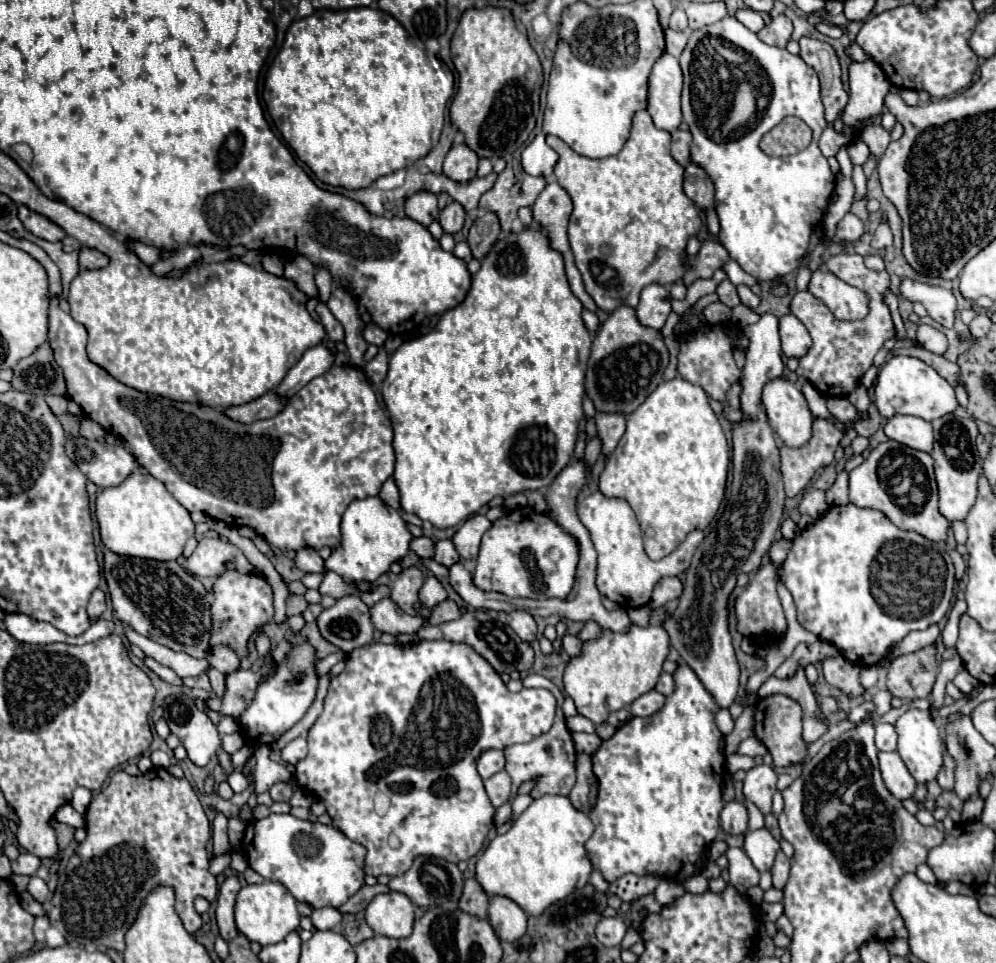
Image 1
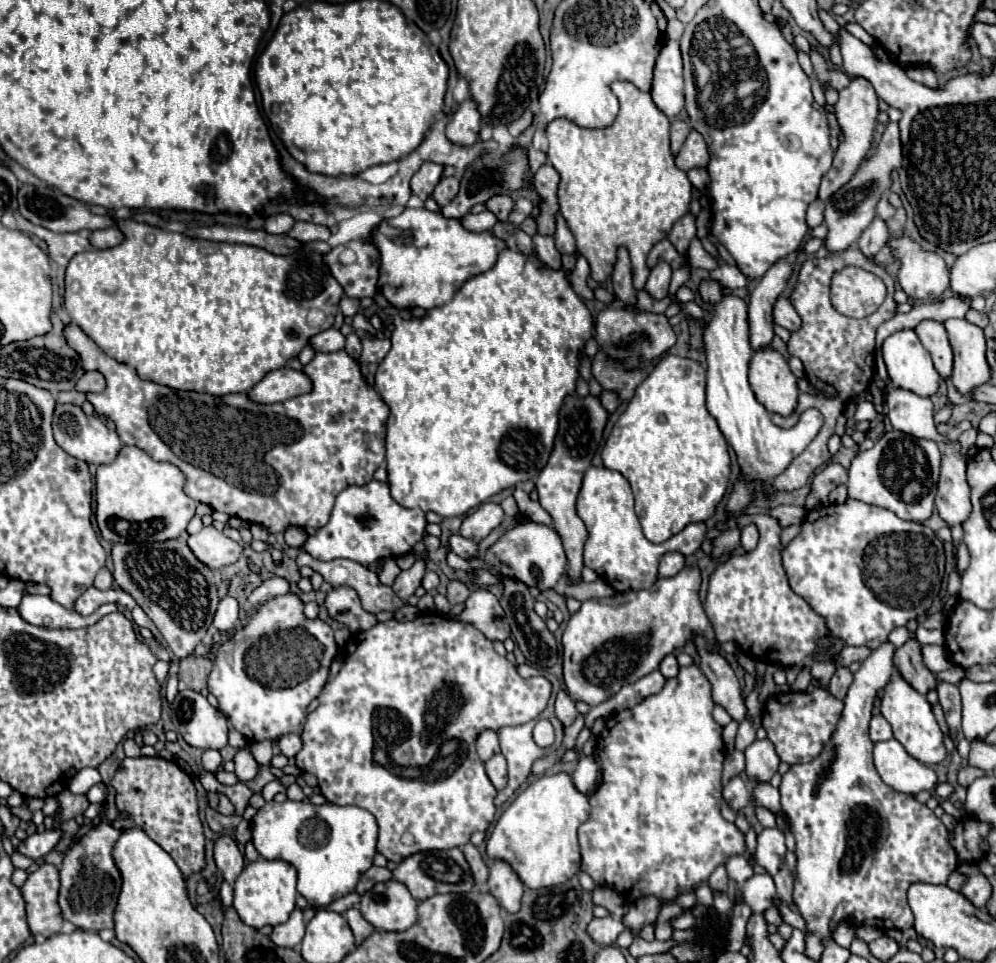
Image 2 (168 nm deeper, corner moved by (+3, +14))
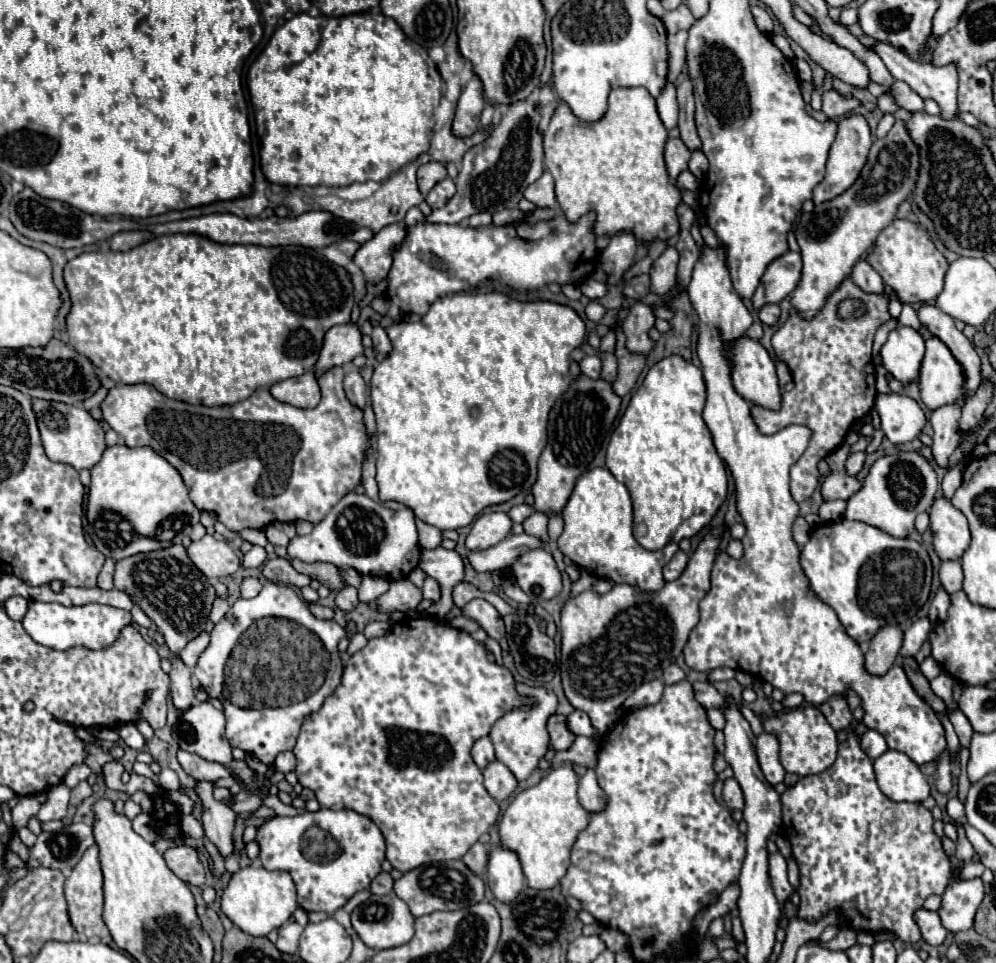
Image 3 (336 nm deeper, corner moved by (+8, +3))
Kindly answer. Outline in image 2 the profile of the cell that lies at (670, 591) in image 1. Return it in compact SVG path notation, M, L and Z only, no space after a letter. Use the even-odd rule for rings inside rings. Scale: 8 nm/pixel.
M667 553L659 561L659 577L673 577L685 567L685 557L681 553Z

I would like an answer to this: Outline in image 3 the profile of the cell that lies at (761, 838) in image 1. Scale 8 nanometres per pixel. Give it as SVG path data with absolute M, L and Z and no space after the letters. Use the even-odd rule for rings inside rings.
M780 852L770 856L770 882L774 888L774 894L778 898L780 904L784 904L784 900L790 900L794 888L788 882L788 874L786 874L786 860Z

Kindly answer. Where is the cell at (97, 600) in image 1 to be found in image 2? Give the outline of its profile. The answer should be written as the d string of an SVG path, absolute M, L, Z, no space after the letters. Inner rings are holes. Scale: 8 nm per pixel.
M103 567L99 573L97 573L97 577L95 577L95 583L93 583L93 587L97 587L97 589L109 589L111 587L111 583L113 583L113 575Z

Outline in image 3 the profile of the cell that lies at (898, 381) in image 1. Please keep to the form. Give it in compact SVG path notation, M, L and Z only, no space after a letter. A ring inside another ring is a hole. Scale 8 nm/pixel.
M898 326L888 334L880 350L884 368L902 382L918 380L918 370L924 358L924 338L910 326Z

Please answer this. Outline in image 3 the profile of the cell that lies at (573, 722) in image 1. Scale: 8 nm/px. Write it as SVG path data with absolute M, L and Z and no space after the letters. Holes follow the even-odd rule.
M574 710L568 718L566 718L566 724L568 724L568 730L574 732L576 736L594 736L596 730L592 728L592 722L588 718L586 712L580 712L580 710Z

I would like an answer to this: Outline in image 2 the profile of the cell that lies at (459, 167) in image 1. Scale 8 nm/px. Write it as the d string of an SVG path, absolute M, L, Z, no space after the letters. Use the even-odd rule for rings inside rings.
M467 99L453 115L447 125L445 135L453 145L473 145L479 139L481 129L481 115L471 99Z

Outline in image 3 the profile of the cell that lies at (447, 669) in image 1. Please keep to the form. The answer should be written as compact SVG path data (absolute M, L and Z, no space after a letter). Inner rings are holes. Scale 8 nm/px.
M404 618L404 620L396 622L388 634L368 640L368 644L362 650L358 650L356 654L350 656L350 660L346 662L346 668L344 668L342 684L334 690L332 696L326 698L322 708L318 712L312 712L302 724L298 742L294 746L294 754L298 760L298 766L296 766L298 782L304 788L312 790L316 794L316 800L330 810L350 808L350 810L356 810L358 814L368 816L384 834L386 858L400 872L410 872L412 868L418 868L420 864L428 864L428 862L462 858L470 850L470 846L474 842L478 842L478 838L484 832L488 832L488 828L498 818L498 802L486 792L486 788L482 784L482 772L476 768L476 764L470 756L470 748L478 738L486 736L490 732L490 728L494 726L494 722L498 718L502 718L510 708L514 708L514 706L526 708L528 700L524 700L516 692L516 682L514 682L510 670L504 666L498 666L498 664L490 664L486 654L488 654L486 648L478 640L474 640L472 634L468 634L464 630L456 630L450 624L446 624L444 620Z

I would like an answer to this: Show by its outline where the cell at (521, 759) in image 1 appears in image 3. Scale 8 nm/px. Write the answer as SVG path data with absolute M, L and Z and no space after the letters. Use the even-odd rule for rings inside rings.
M516 684L516 690L522 698L534 698L536 704L530 710L522 710L522 708L512 708L508 710L492 728L490 738L494 742L496 748L496 758L500 762L504 762L518 780L526 780L538 766L538 760L544 758L548 744L550 744L550 736L546 730L548 718L556 712L558 700L556 694L546 690L546 688L530 688L526 684Z

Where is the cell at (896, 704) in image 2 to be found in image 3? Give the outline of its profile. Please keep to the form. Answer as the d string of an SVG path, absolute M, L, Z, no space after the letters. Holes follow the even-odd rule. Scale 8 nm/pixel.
M722 244L718 248L702 246L688 294L700 318L698 356L708 388L702 416L714 436L720 458L734 476L738 512L744 518L746 536L742 538L742 558L726 558L724 554L716 558L712 588L700 602L700 622L684 646L686 664L698 672L720 666L744 670L770 682L786 696L800 692L814 706L836 694L848 696L854 690L862 700L862 722L884 734L890 750L904 752L918 766L936 760L946 750L944 728L936 712L914 692L900 664L894 664L884 676L866 672L860 644L846 634L836 612L812 592L800 568L800 548L792 538L798 504L790 496L788 470L804 454L810 430L792 424L774 436L760 434L750 416L750 402L732 386L728 344L746 334L752 314L732 286Z

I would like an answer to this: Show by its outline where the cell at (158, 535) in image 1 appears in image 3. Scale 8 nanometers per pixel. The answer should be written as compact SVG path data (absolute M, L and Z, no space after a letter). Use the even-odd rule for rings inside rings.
M124 444L108 446L102 454L102 460L90 472L92 482L88 488L88 506L86 506L88 536L106 558L122 560L138 552L152 552L168 548L172 544L180 544L182 538L192 532L192 526L200 522L200 510L192 504L188 488L184 486L178 470L148 446L142 448L128 448Z

